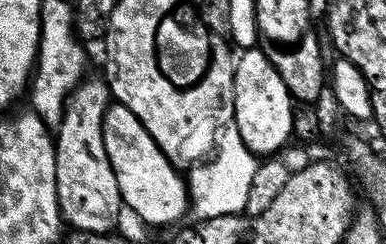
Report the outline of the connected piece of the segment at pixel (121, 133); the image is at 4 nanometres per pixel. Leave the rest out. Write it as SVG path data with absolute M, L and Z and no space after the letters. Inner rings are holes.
M109 102L102 121L102 141L106 141L106 157L114 169L123 206L148 223L170 223L190 207L188 184L174 164L164 156L154 137L130 113L126 105Z

